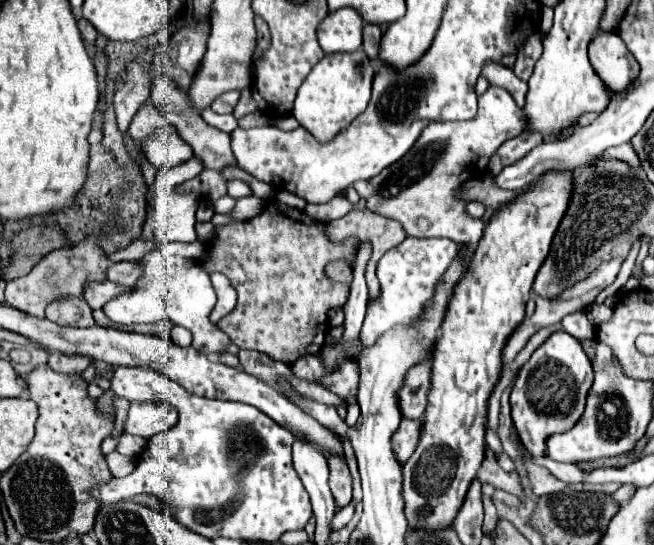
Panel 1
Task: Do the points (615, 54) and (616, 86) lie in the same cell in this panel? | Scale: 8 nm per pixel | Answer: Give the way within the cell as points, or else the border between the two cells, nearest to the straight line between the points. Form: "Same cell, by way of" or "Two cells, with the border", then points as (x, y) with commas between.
Same cell, by way of (616, 70)

